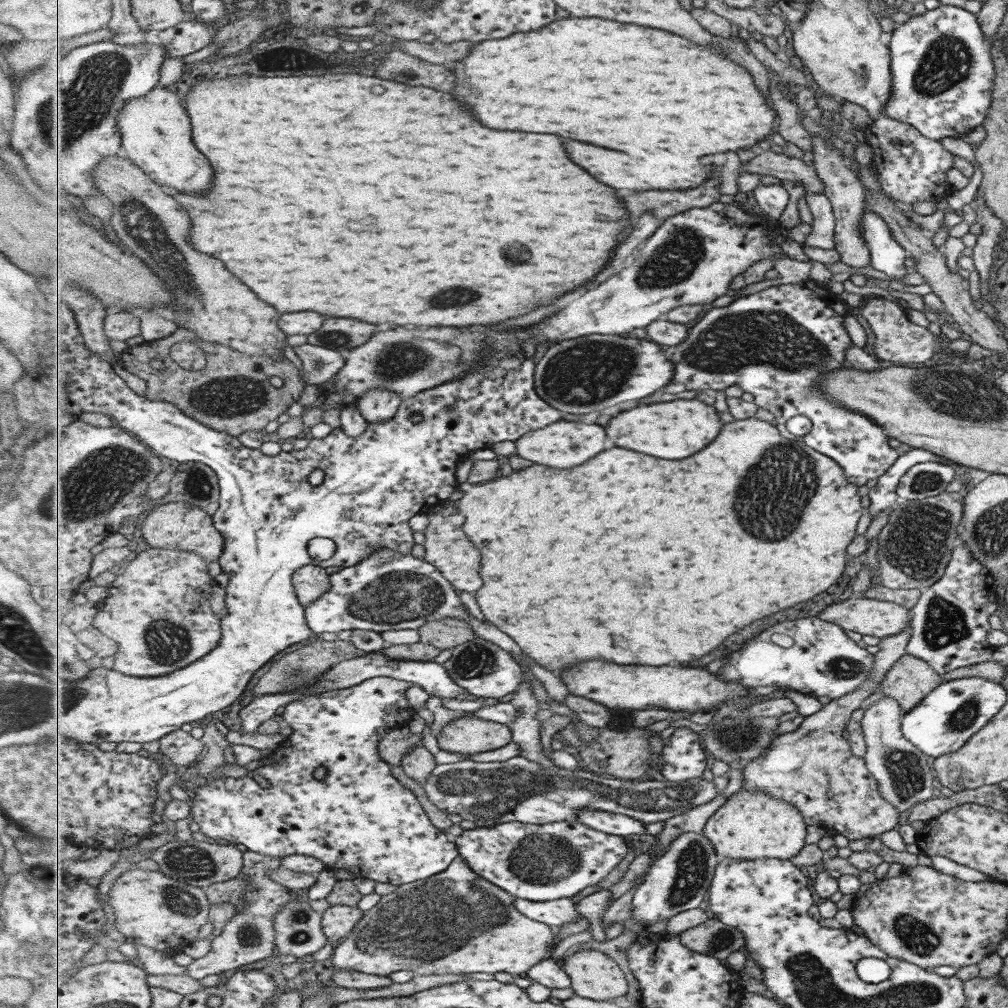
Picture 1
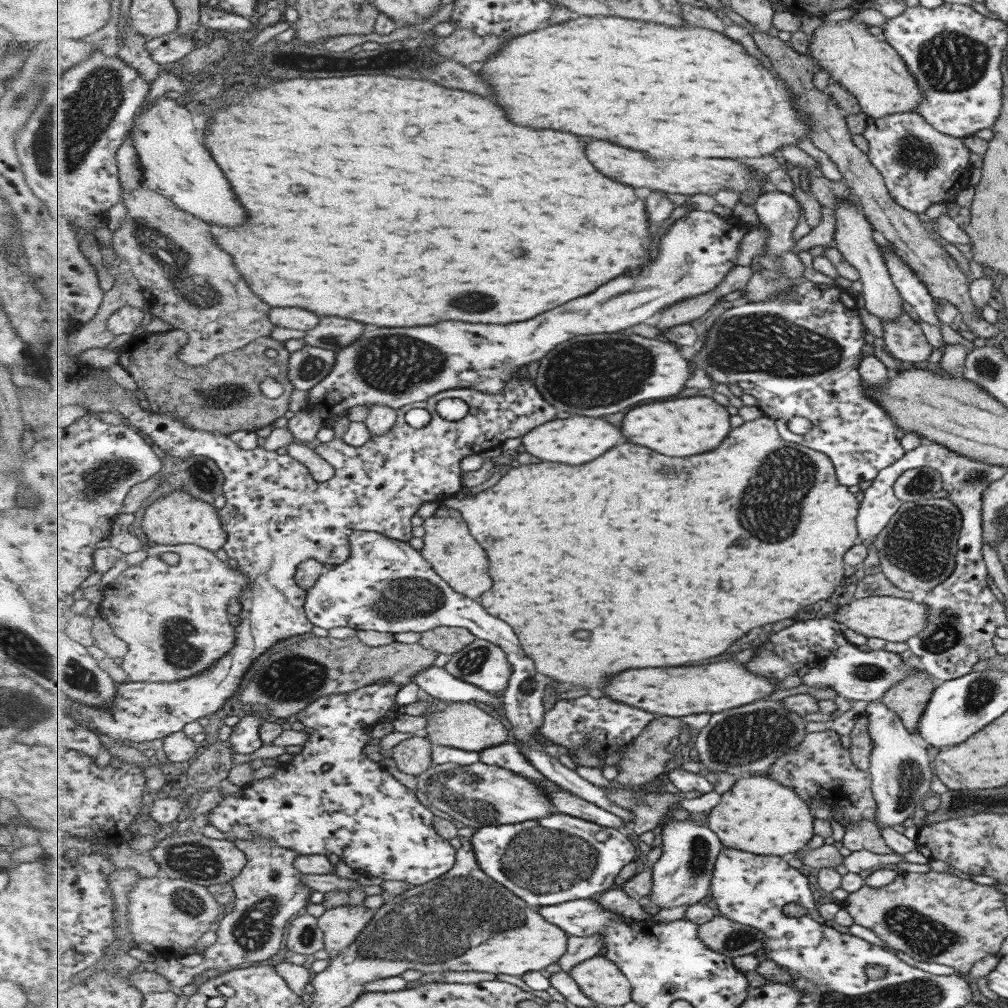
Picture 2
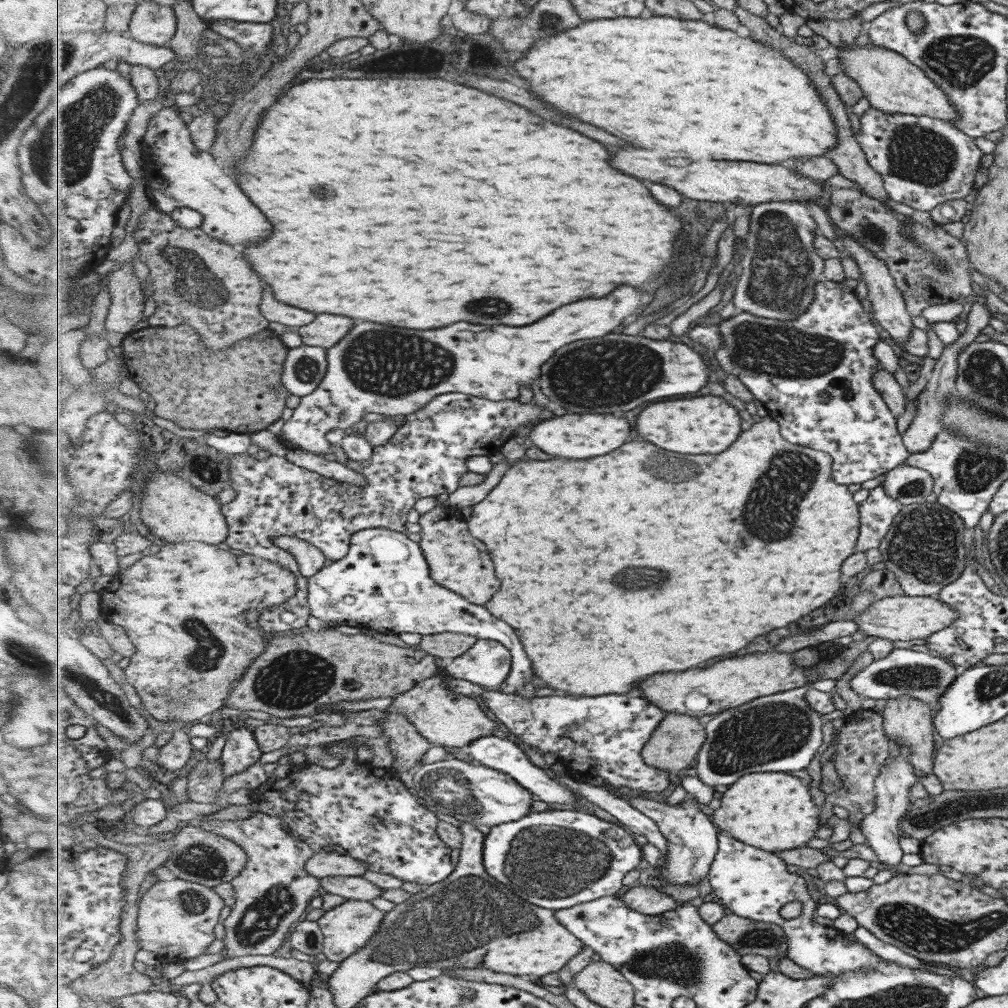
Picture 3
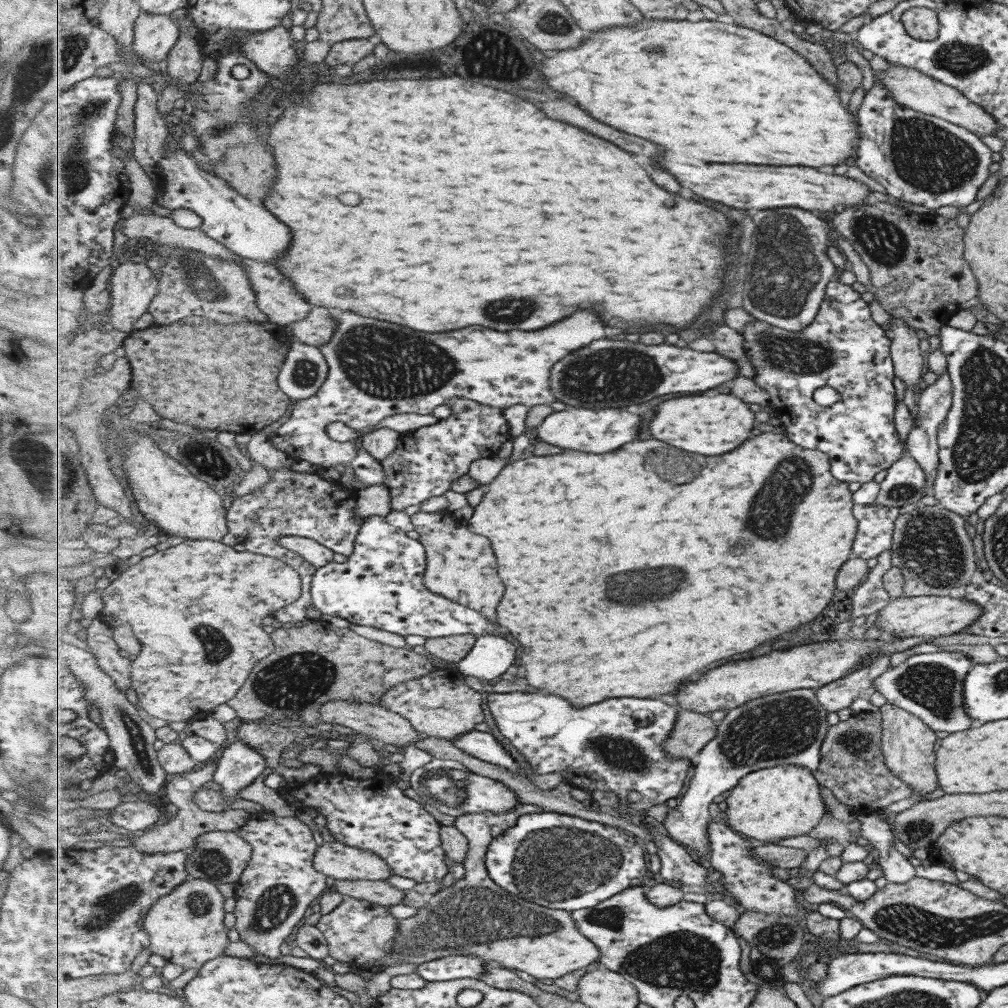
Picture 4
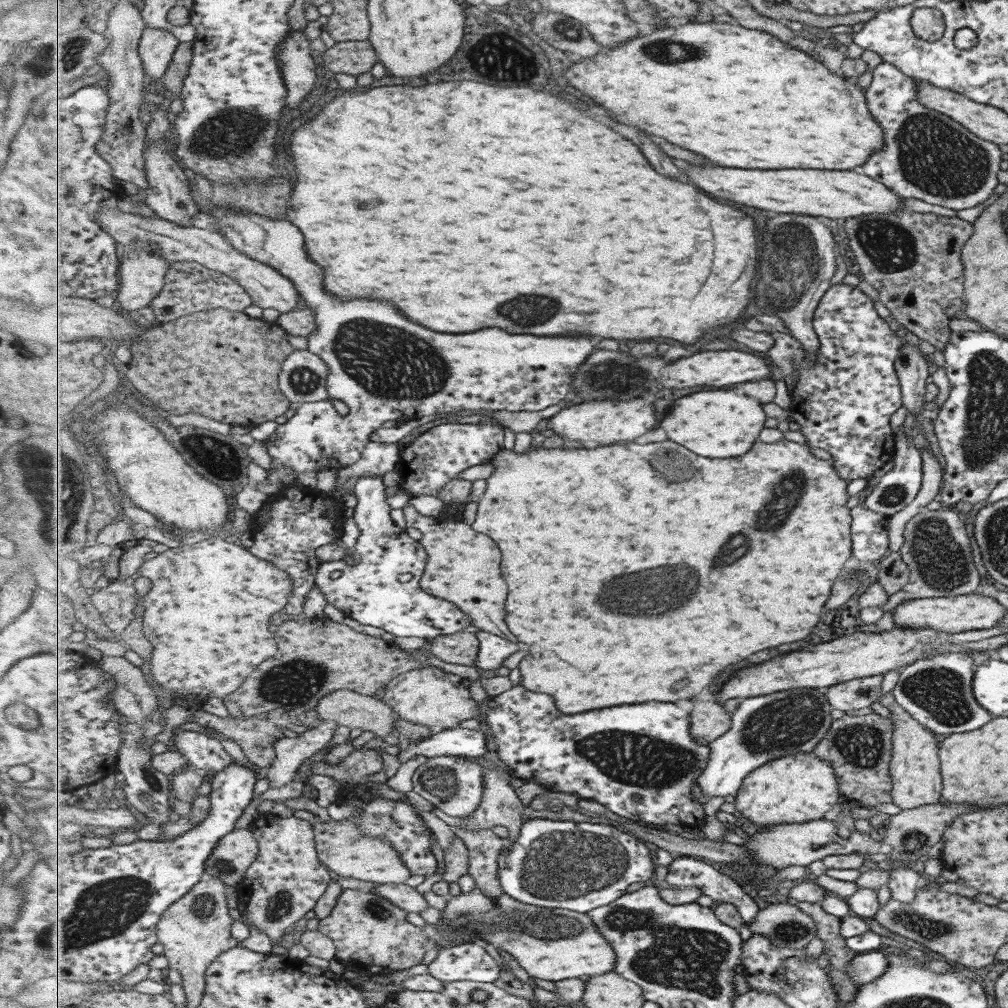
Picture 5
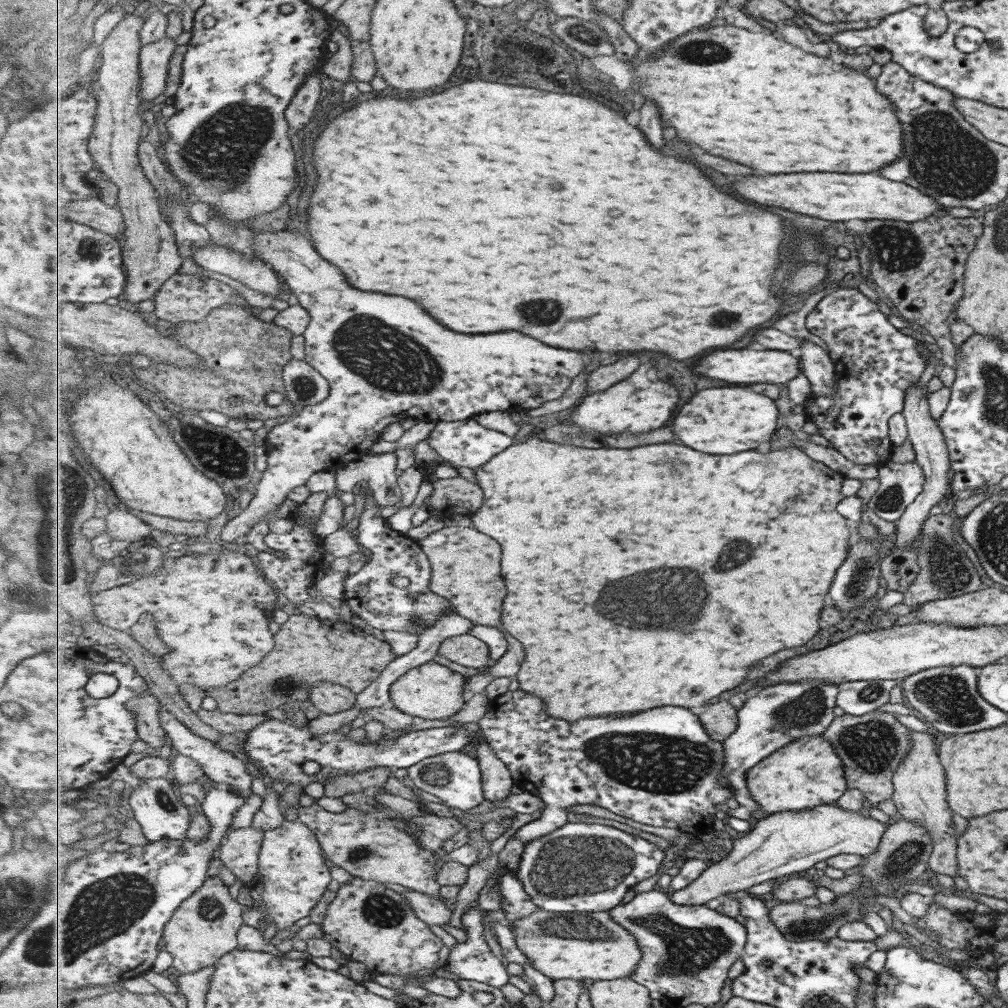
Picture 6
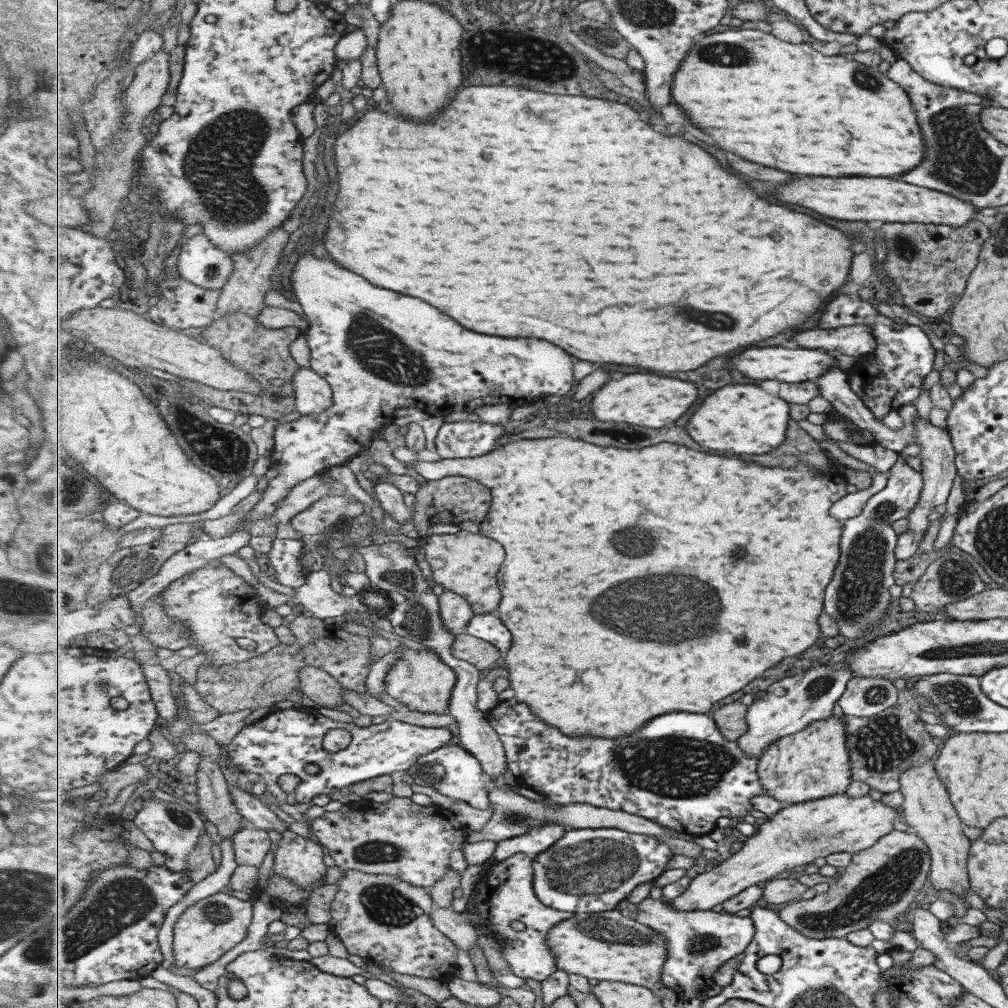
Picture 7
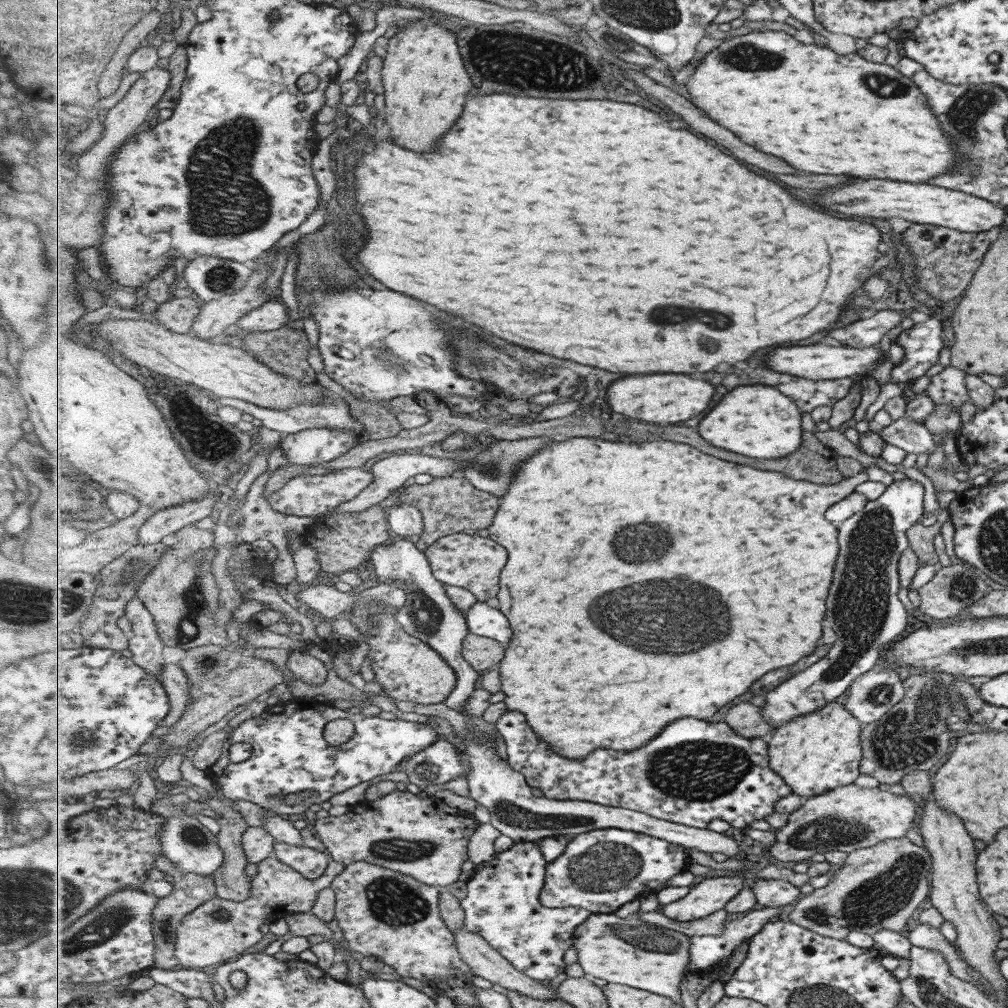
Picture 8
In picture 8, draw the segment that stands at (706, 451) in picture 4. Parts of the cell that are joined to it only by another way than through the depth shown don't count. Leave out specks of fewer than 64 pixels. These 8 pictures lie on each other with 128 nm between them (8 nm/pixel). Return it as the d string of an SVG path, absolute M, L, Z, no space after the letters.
M741 386L727 394L701 422L701 434L713 446L751 456L775 460L803 446L803 412L789 396L771 386Z

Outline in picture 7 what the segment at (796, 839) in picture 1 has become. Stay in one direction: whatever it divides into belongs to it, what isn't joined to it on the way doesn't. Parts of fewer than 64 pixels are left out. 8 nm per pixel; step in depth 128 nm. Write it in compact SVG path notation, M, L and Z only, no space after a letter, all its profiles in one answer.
M829 715L827 719L817 720L805 727L803 731L783 736L781 740L769 745L761 755L760 775L762 776L762 784L766 786L768 791L766 798L775 798L775 800L788 804L788 807L792 804L801 804L837 793L844 793L853 777L843 719Z

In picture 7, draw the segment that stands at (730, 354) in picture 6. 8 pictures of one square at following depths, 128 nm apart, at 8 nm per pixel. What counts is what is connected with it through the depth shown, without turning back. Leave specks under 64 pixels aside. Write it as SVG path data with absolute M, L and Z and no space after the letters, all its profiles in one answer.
M799 347L789 348L751 348L743 356L737 356L731 360L733 368L743 372L739 378L751 378L755 380L779 380L779 382L802 383L805 381L815 381L823 372L831 370L837 366L835 356L828 353L827 350Z

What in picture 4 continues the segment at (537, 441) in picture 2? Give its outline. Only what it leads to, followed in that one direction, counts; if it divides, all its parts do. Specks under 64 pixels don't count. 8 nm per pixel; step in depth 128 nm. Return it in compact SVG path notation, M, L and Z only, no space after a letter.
M568 406L562 411L555 411L538 426L538 439L547 441L553 445L571 450L583 450L583 452L611 452L627 442L637 440L641 434L643 416L631 414L627 408L581 408Z

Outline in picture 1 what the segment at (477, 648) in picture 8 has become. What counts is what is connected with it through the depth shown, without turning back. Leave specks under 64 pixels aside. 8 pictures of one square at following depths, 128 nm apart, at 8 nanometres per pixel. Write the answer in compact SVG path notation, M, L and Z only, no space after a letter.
M451 616L443 620L427 622L418 631L423 644L431 644L443 650L452 650L466 642L471 642L476 637L474 629L467 620L457 620Z

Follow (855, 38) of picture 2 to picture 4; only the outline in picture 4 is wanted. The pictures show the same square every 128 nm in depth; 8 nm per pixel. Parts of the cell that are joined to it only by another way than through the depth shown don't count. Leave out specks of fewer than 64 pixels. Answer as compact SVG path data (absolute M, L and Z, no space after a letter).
M887 63L882 70L876 70L876 75L875 81L881 81L887 87L887 91L891 93L891 97L895 99L895 103L899 103L903 107L956 124L978 137L985 136L985 134L994 136L995 132L1000 129L997 121L985 109L971 103L957 89L941 84L923 72Z

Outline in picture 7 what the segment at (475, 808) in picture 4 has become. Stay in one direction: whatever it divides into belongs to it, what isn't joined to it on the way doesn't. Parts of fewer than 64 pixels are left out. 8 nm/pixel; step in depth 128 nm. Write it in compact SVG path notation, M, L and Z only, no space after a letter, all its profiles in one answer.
M458 742L423 756L407 773L409 779L417 785L432 787L451 798L453 802L467 802L480 810L488 810L492 806L489 796L490 784L481 762Z

